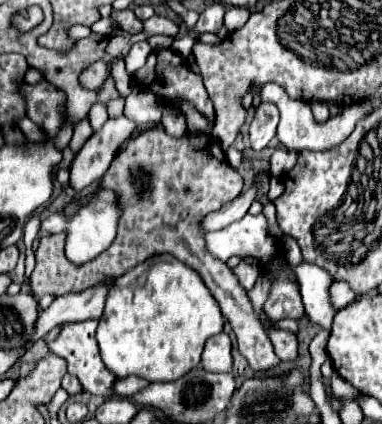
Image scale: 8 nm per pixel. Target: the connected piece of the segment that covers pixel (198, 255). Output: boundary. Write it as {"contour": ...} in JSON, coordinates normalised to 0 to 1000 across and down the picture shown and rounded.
{"contour":[[[406,295],[401,304],[343,318],[327,333],[327,351],[296,370],[285,399],[264,417],[259,441],[212,469],[186,474],[165,507],[186,517],[233,469],[243,469],[249,450],[264,446],[301,450],[317,493],[301,568],[254,611],[217,620],[212,630],[191,630],[191,620],[170,611],[170,550],[118,554],[92,592],[92,634],[81,644],[81,677],[97,700],[118,691],[165,696],[217,686],[275,653],[322,649],[401,601],[448,597],[526,649],[531,667],[568,705],[584,748],[605,762],[620,790],[626,828],[652,861],[668,875],[683,875],[730,856],[725,837],[715,833],[704,785],[683,767],[678,743],[662,733],[641,682],[626,677],[615,649],[584,616],[537,592],[531,545],[516,535],[547,498],[563,498],[594,474],[615,469],[636,446],[631,413],[594,384],[589,361],[558,318],[490,314],[474,328],[458,328],[432,314],[427,295]]]}

